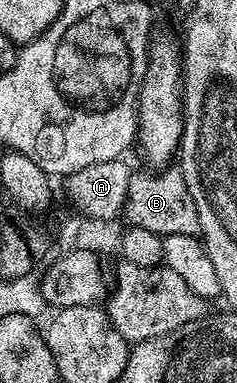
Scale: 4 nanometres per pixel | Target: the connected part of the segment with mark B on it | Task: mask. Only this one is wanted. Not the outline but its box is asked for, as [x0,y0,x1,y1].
[124,168,200,238]

